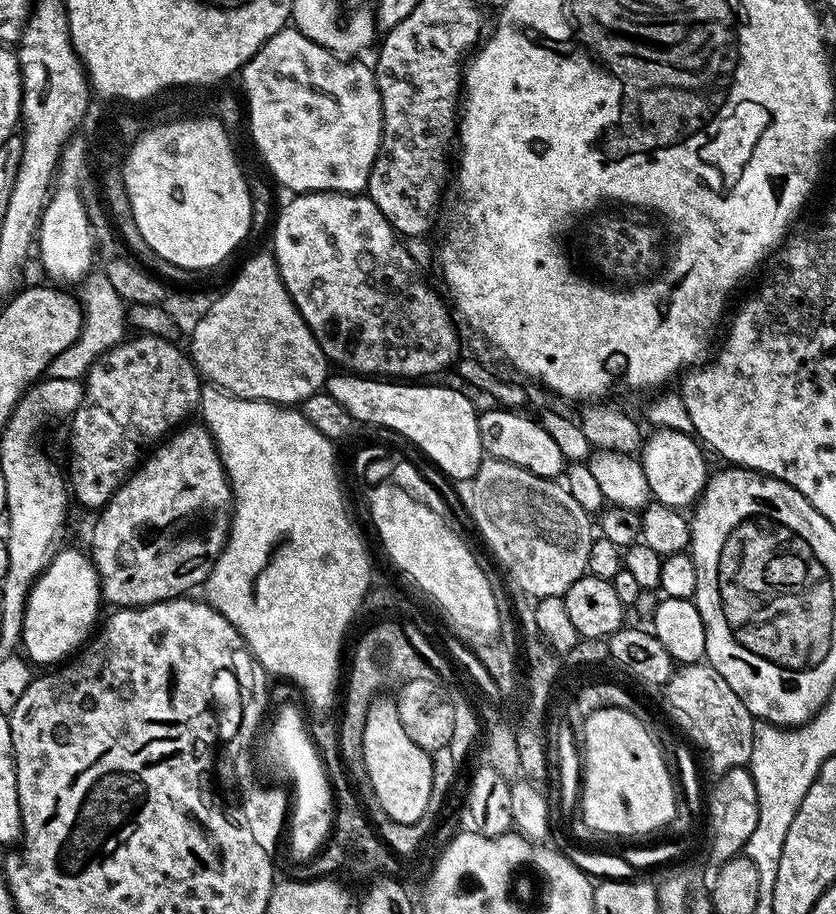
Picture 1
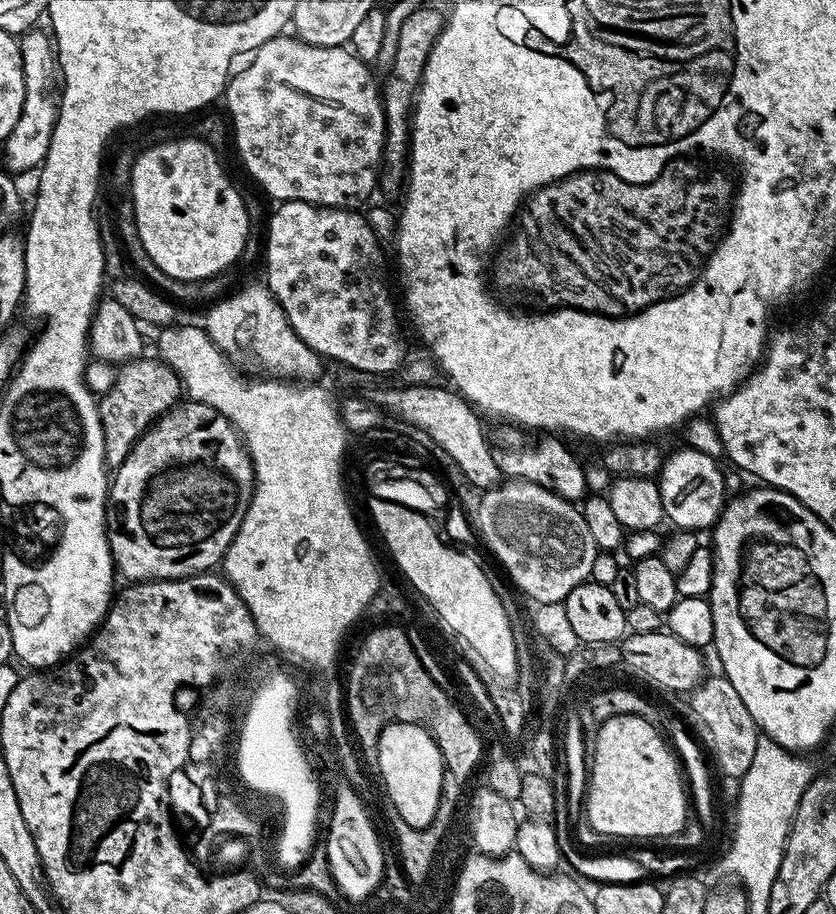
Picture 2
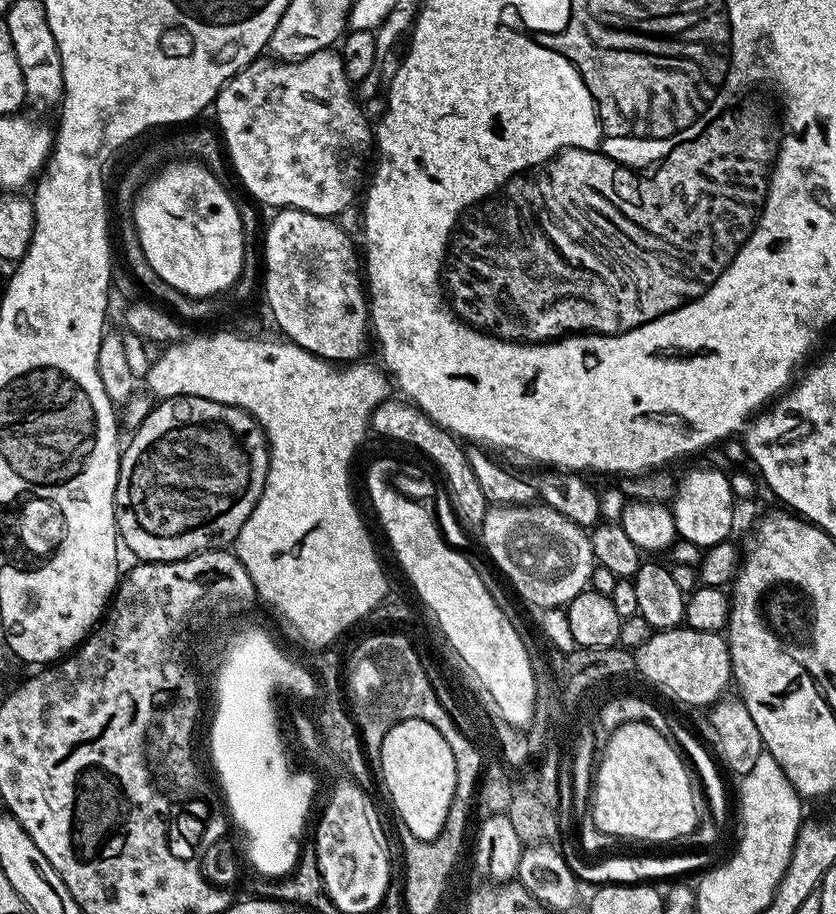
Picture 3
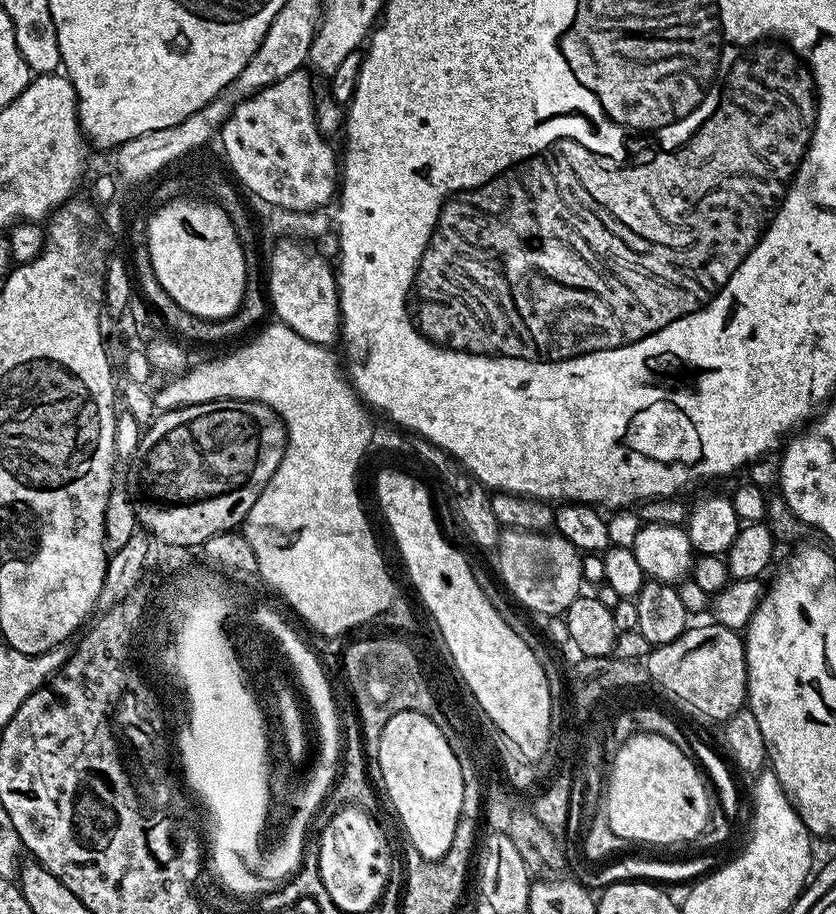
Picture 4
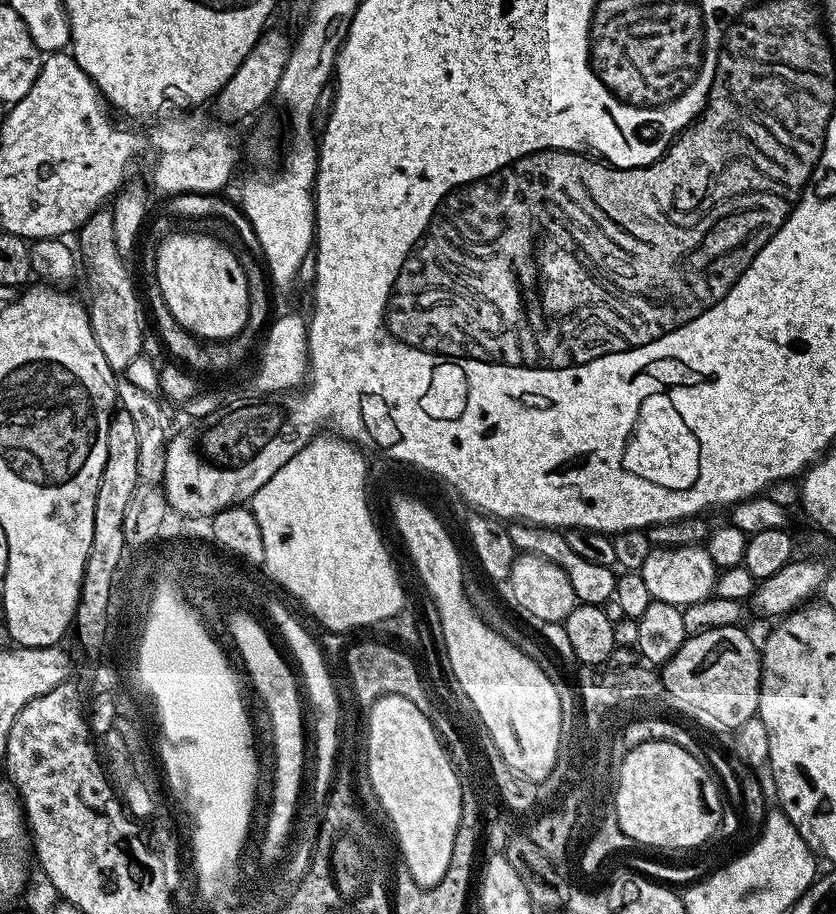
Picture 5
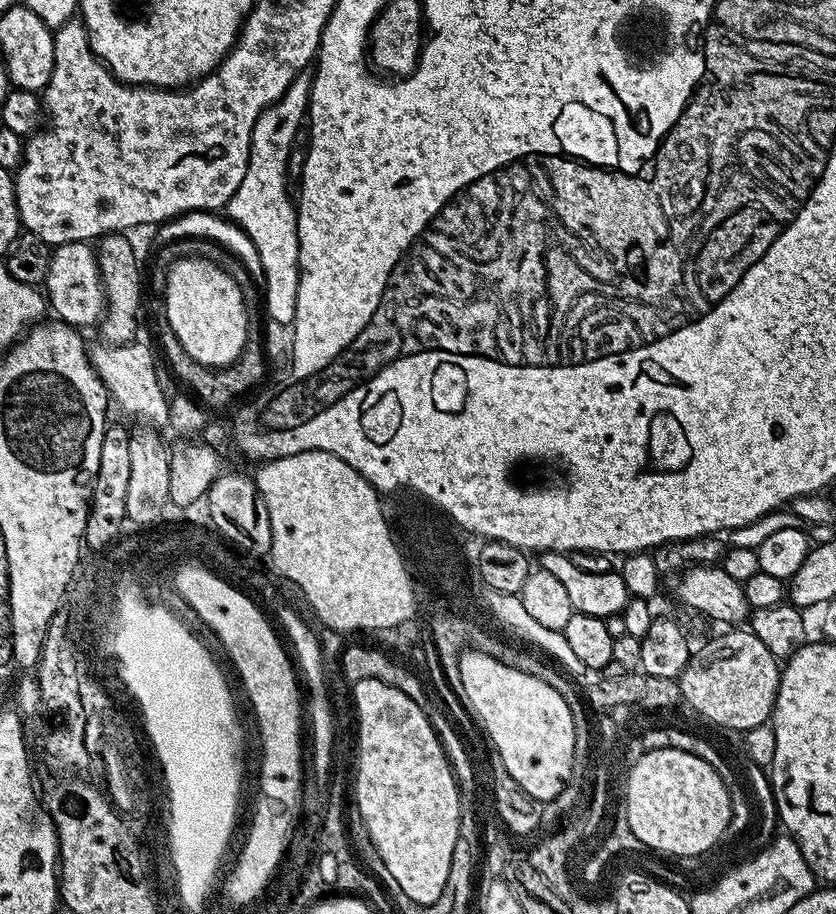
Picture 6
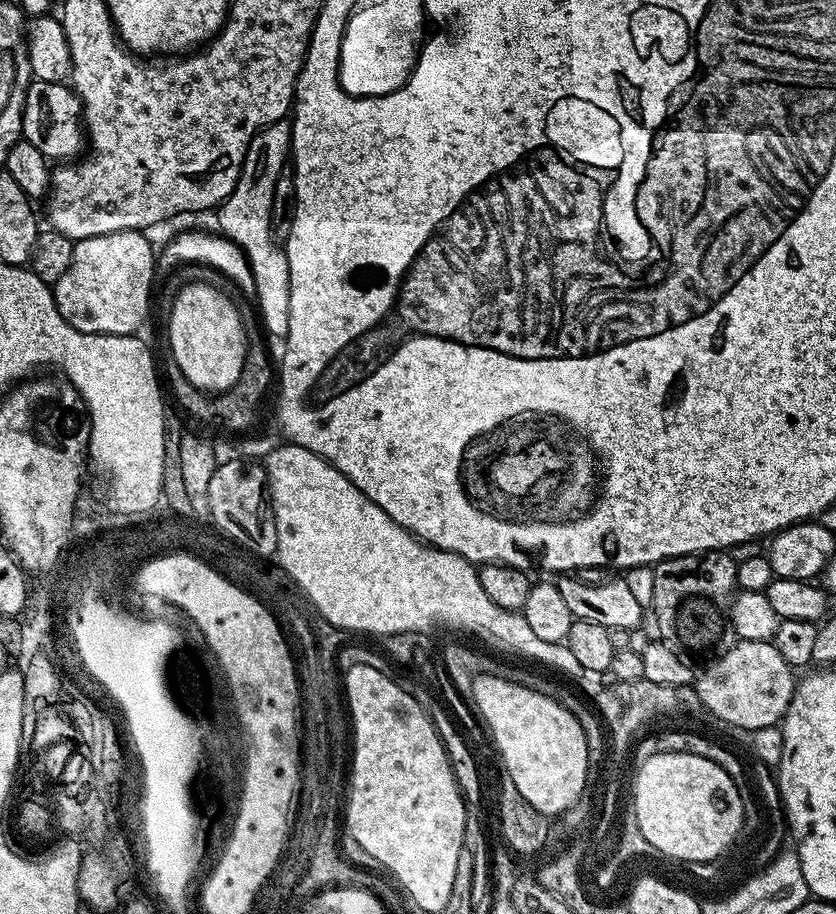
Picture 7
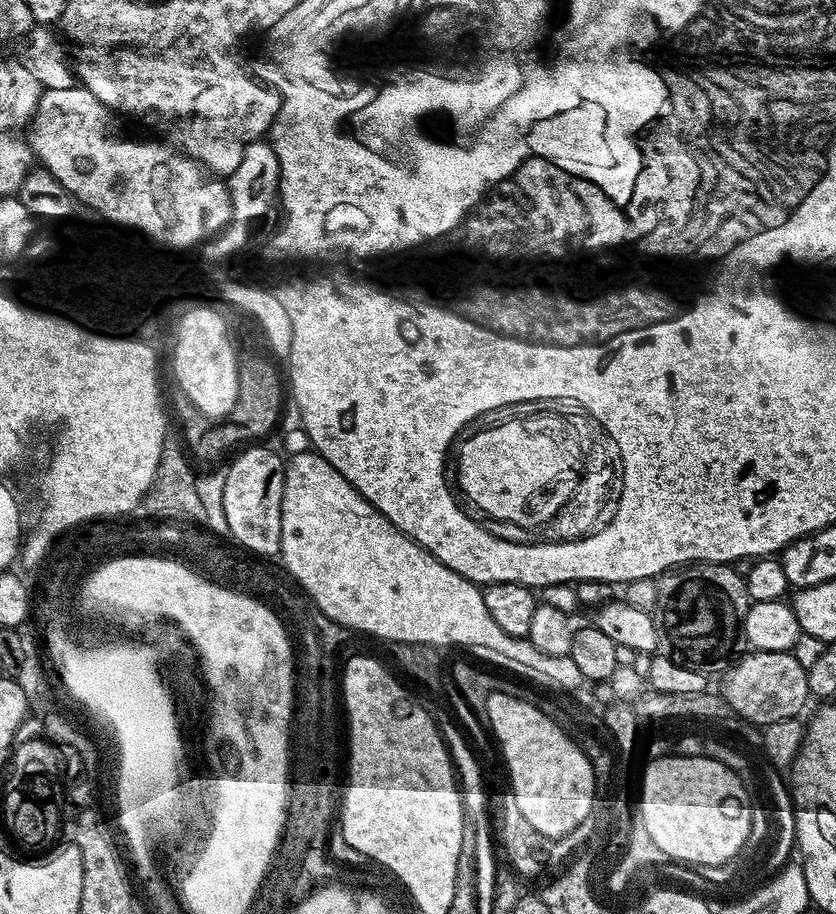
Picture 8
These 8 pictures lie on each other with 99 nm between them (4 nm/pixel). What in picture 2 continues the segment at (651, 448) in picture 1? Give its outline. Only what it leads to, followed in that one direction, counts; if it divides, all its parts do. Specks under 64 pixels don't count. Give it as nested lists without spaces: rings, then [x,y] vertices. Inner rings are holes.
[[[681,446],[677,452],[668,452],[664,457],[664,465],[660,467],[660,475],[658,483],[660,493],[662,494],[662,506],[664,507],[664,515],[667,523],[675,526],[680,530],[699,533],[700,528],[705,530],[711,529],[719,518],[720,512],[726,503],[726,495],[724,496],[724,476],[720,473],[718,460],[714,457],[708,457],[706,454],[689,447]]]

